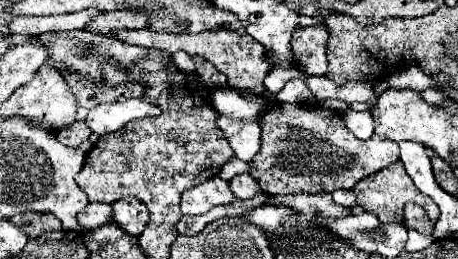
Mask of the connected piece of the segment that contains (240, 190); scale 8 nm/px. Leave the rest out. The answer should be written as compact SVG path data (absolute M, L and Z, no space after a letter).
M243 173L243 175L235 175L231 179L231 191L235 193L237 199L251 199L261 191L261 187L255 179L251 179L249 173Z

